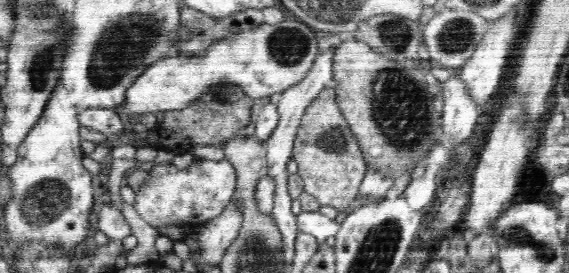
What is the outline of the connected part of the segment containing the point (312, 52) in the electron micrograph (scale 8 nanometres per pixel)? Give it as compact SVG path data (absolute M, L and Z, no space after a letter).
M284 19L280 24L271 26L263 23L256 28L256 32L244 32L242 36L212 44L203 58L183 58L180 54L173 53L153 61L133 81L127 90L126 99L116 111L126 124L127 121L137 121L140 114L182 109L217 83L236 84L252 97L274 98L267 105L252 108L252 120L248 126L238 130L235 136L255 136L265 142L279 121L275 98L290 86L298 84L308 74L319 54L318 41L317 34L303 22L298 19Z

